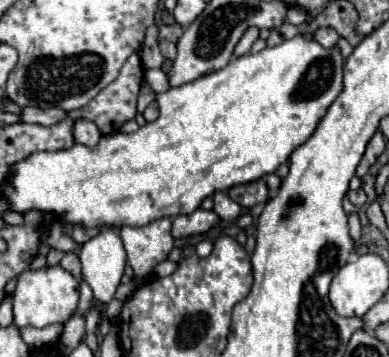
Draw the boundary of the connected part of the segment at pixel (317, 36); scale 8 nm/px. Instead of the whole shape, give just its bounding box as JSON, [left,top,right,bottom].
[314,28,338,48]

